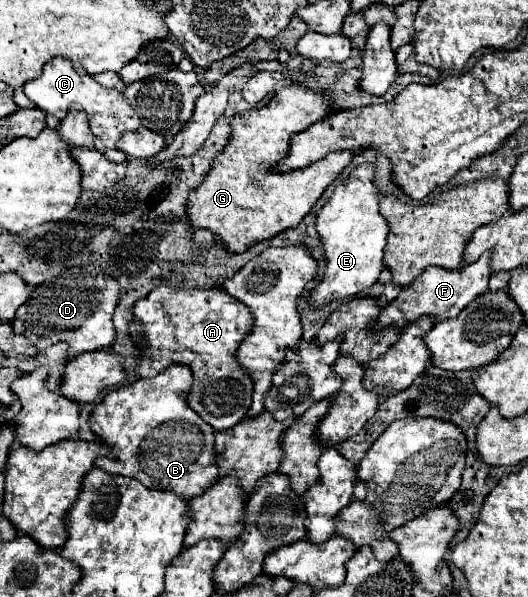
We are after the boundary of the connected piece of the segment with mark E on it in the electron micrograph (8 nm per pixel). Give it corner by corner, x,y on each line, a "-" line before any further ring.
370,163
358,165
342,183
338,183
316,215
316,231
322,241
326,273
310,291
312,305
328,305
338,299
352,299
364,289
372,287
382,273
384,245
388,237
388,223
378,213
378,191
372,183
374,169

